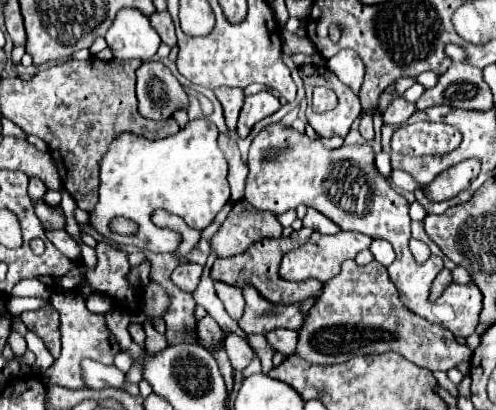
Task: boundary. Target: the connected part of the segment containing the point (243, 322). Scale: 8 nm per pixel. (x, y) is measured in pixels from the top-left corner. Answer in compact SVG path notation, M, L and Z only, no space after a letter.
M250 285L244 287L246 309L240 317L238 325L244 333L262 333L266 335L272 329L294 329L302 327L302 313L300 305L270 305L270 301L262 299L258 291Z

